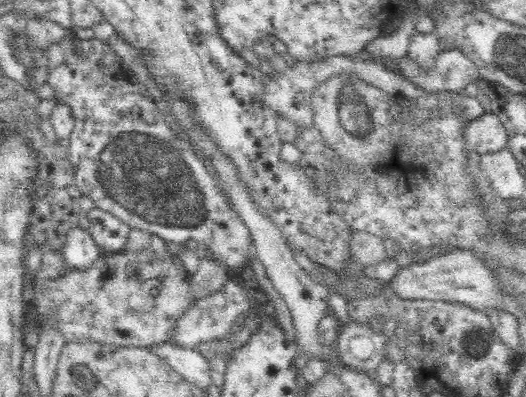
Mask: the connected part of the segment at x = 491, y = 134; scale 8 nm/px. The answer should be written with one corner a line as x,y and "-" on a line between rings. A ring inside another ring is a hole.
485,112
483,116
470,120
467,144
471,151
482,156
504,148
507,145
507,133
497,114

